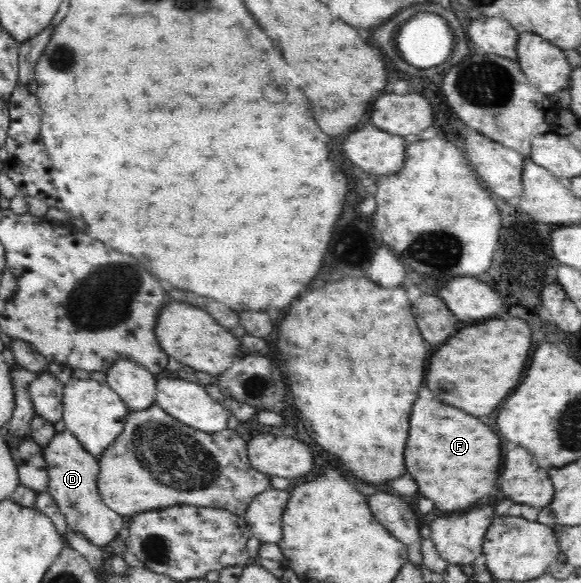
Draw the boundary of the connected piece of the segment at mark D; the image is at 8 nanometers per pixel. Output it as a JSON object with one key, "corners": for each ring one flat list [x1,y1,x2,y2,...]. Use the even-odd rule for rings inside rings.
{"corners":[[68,430,56,432,43,447,43,456,48,468,46,491,56,500,60,511,65,515,70,531,78,531,92,545,99,549,110,544,120,532,124,521,122,516,112,511,97,491,98,466,93,456]]}

